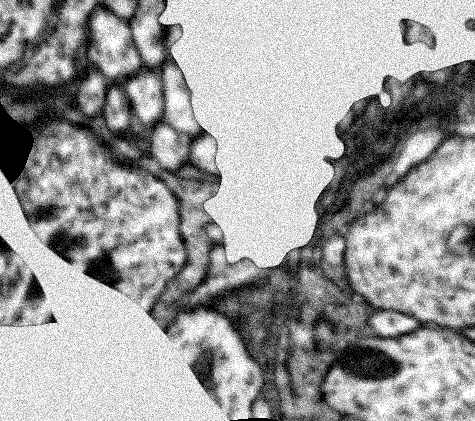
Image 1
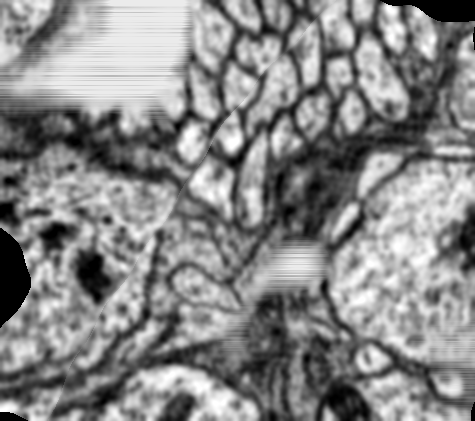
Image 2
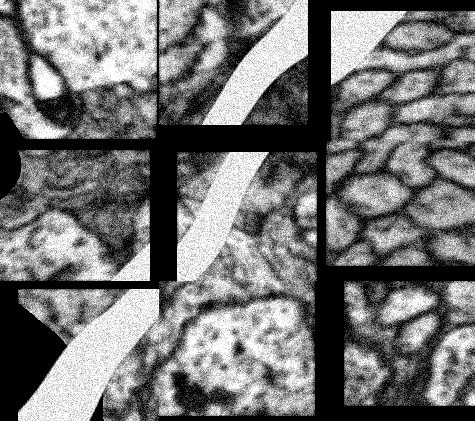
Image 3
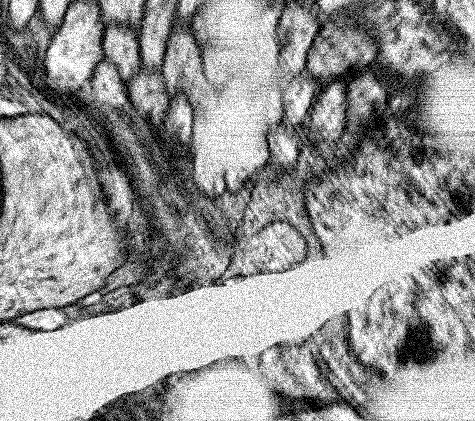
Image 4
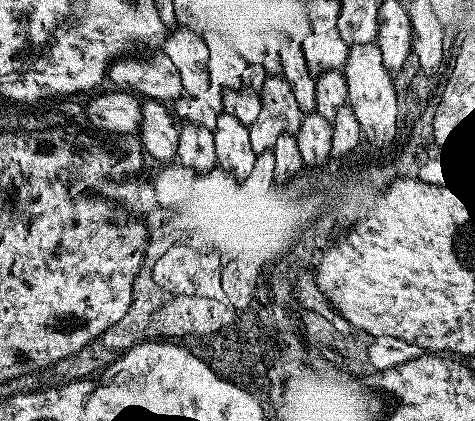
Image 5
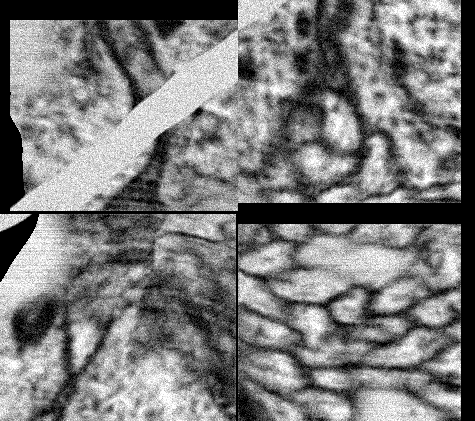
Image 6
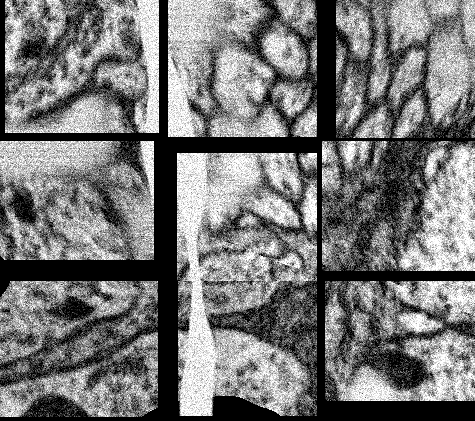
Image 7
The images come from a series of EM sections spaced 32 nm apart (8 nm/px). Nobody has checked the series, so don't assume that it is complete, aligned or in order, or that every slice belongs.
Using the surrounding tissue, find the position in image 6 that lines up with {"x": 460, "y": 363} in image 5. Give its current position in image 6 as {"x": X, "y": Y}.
{"x": 52, "y": 400}

